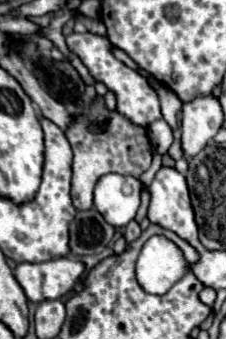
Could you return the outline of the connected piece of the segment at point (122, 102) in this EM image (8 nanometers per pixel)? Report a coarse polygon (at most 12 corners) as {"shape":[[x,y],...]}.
{"shape":[[72,32],[68,48],[138,126],[162,118],[148,80],[112,56],[108,38]]}

